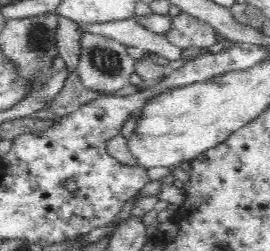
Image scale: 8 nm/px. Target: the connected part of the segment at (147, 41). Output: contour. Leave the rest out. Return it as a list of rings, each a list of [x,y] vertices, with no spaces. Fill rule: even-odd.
[[[136,17],[122,22],[114,22],[114,24],[98,24],[98,26],[85,26],[82,24],[86,32],[104,35],[111,39],[124,43],[126,46],[136,46],[144,52],[156,53],[166,60],[178,60],[182,58],[182,51],[177,46],[170,44],[166,36],[150,32],[144,28]]]

